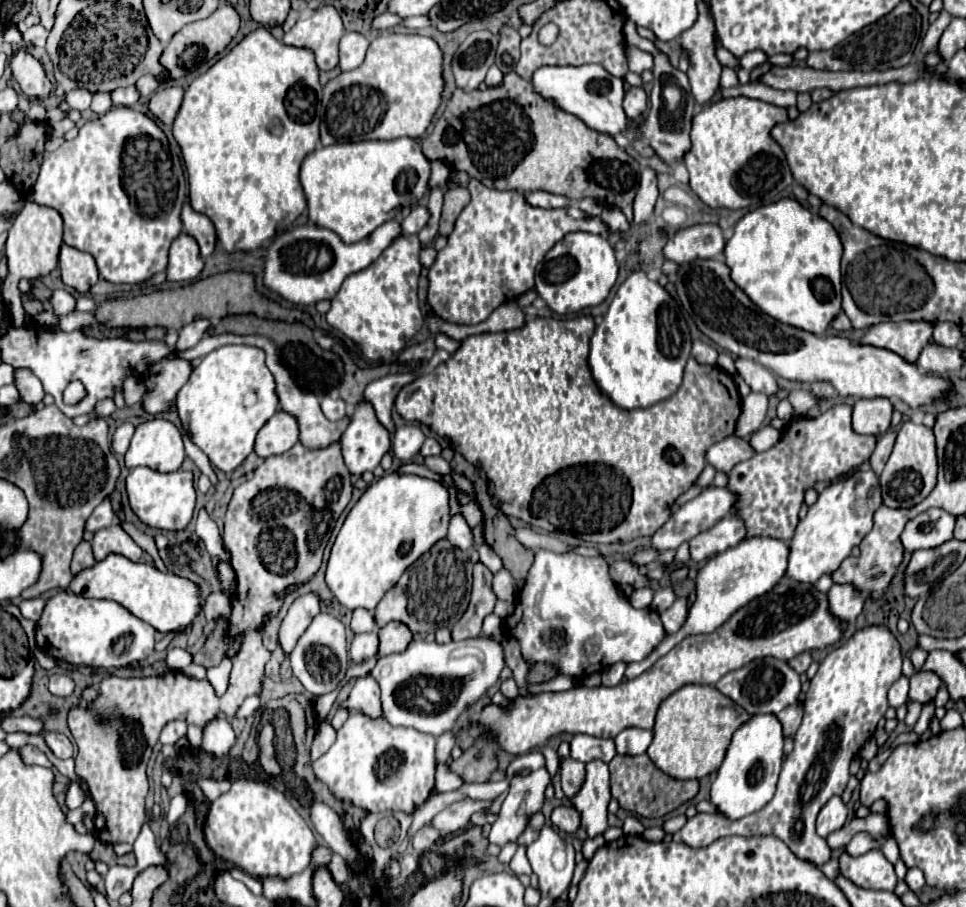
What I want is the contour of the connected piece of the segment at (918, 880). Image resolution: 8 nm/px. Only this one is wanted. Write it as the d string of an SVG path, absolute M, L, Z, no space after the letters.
M909 869L907 871L907 877L905 877L905 881L907 881L907 885L909 885L909 889L911 891L921 891L921 887L925 885L925 877L923 877L923 871L921 869Z

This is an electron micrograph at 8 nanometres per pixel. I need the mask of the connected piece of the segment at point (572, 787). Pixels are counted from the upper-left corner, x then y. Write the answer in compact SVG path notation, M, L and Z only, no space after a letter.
M559 759L561 763L559 763L559 771L561 771L561 787L563 787L563 793L565 793L565 797L569 799L569 797L573 797L577 791L579 791L579 787L581 787L581 783L583 783L583 779L585 779L585 763L581 763L581 761L575 761L575 759Z

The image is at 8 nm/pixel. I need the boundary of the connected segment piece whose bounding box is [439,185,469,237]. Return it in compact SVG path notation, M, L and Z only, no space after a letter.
M461 185L449 187L445 191L445 203L443 203L443 213L441 213L441 225L439 225L439 233L441 235L449 235L459 213L463 211L463 207L469 203L469 191Z

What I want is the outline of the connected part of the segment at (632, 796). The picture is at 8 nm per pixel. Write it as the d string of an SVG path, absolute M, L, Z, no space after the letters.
M617 755L609 763L609 771L611 771L613 799L617 799L621 809L635 811L639 817L647 817L647 819L655 819L655 817L663 817L667 813L671 813L679 805L691 801L699 791L697 779L691 779L691 781L673 779L667 773L659 771L647 755L637 755L637 757Z

